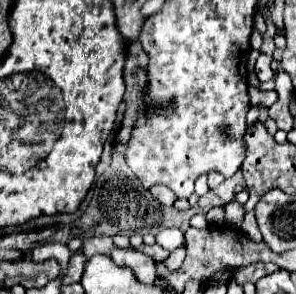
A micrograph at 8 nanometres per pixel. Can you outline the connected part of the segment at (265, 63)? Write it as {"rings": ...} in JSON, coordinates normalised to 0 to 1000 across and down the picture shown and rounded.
{"rings":[[[875,187],[875,201],[868,201],[868,221],[861,221],[861,248],[868,248],[868,269],[882,276],[882,282],[895,282],[895,276],[909,276],[916,262],[922,262],[922,235],[916,235],[916,207],[922,207],[922,194],[916,187]]]}

